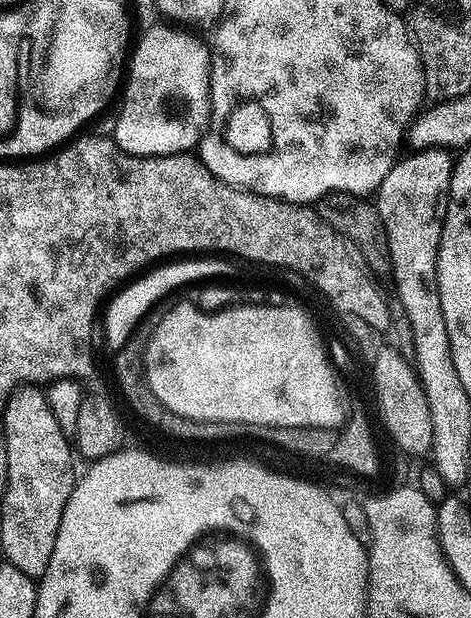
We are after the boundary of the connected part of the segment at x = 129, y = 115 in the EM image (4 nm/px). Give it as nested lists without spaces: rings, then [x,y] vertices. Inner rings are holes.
[[[166,26],[170,27],[150,27],[139,39],[137,36],[128,59],[128,74],[120,91],[122,108],[114,119],[112,138],[129,155],[193,152],[212,123],[210,47],[181,26]]]

